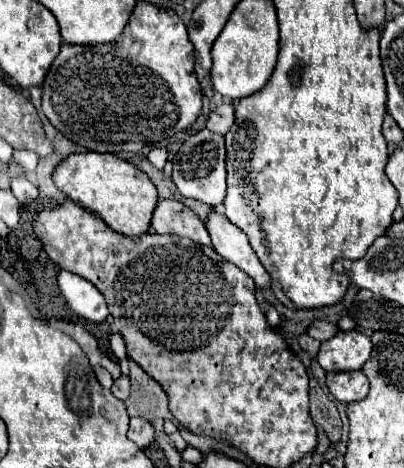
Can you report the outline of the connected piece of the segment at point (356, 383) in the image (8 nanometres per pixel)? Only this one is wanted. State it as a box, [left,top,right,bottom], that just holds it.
[327,371,369,403]

